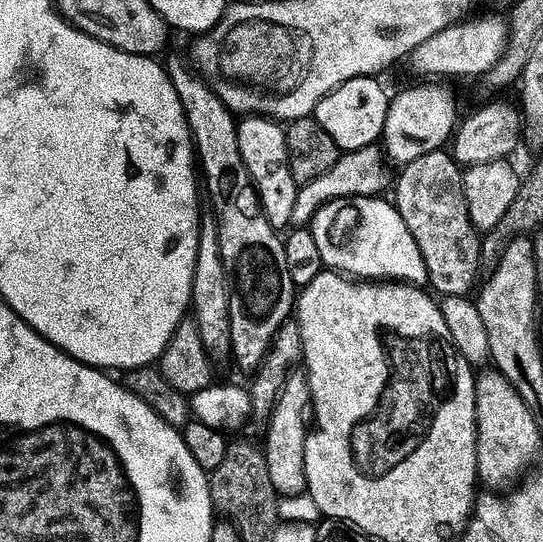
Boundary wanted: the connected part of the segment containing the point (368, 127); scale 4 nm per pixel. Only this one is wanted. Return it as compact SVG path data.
M363 76L354 78L338 90L326 94L322 102L318 102L314 119L338 142L341 153L357 152L363 148L371 148L381 143L386 126L386 118L390 101L390 93L380 85L379 79Z

